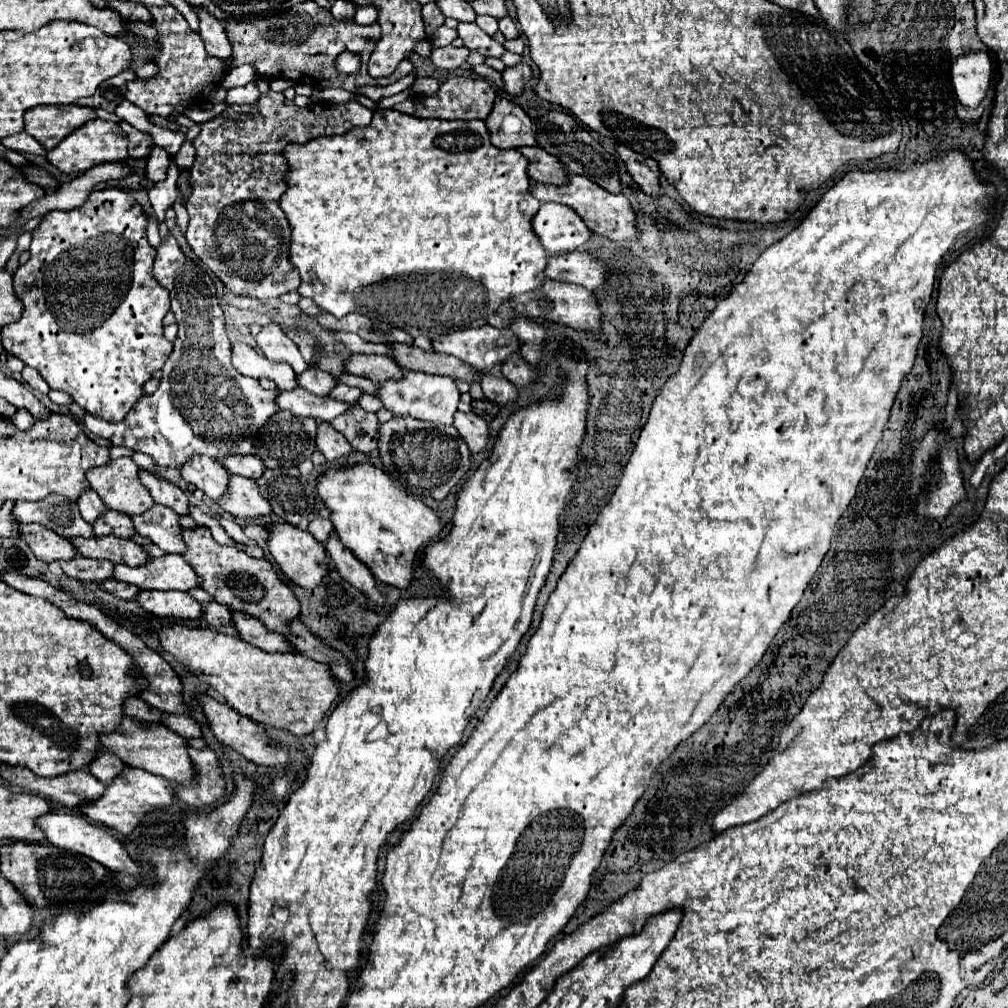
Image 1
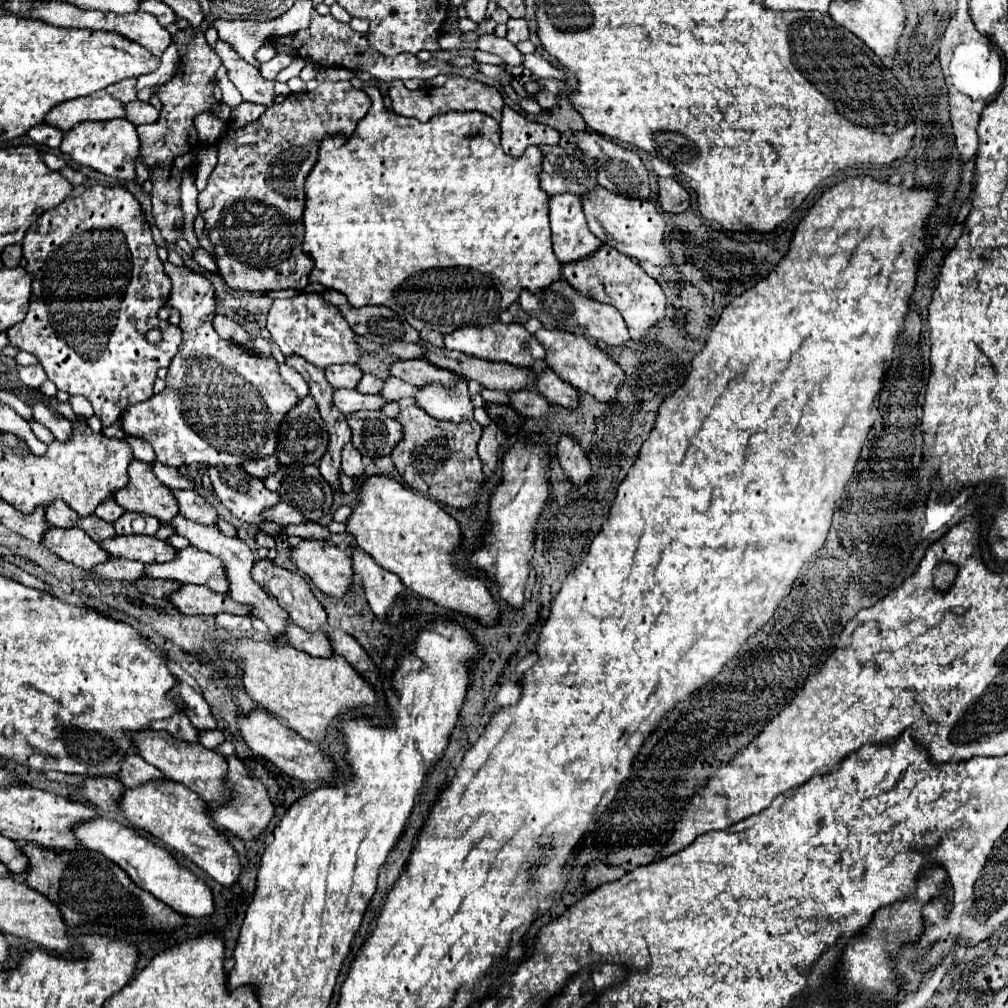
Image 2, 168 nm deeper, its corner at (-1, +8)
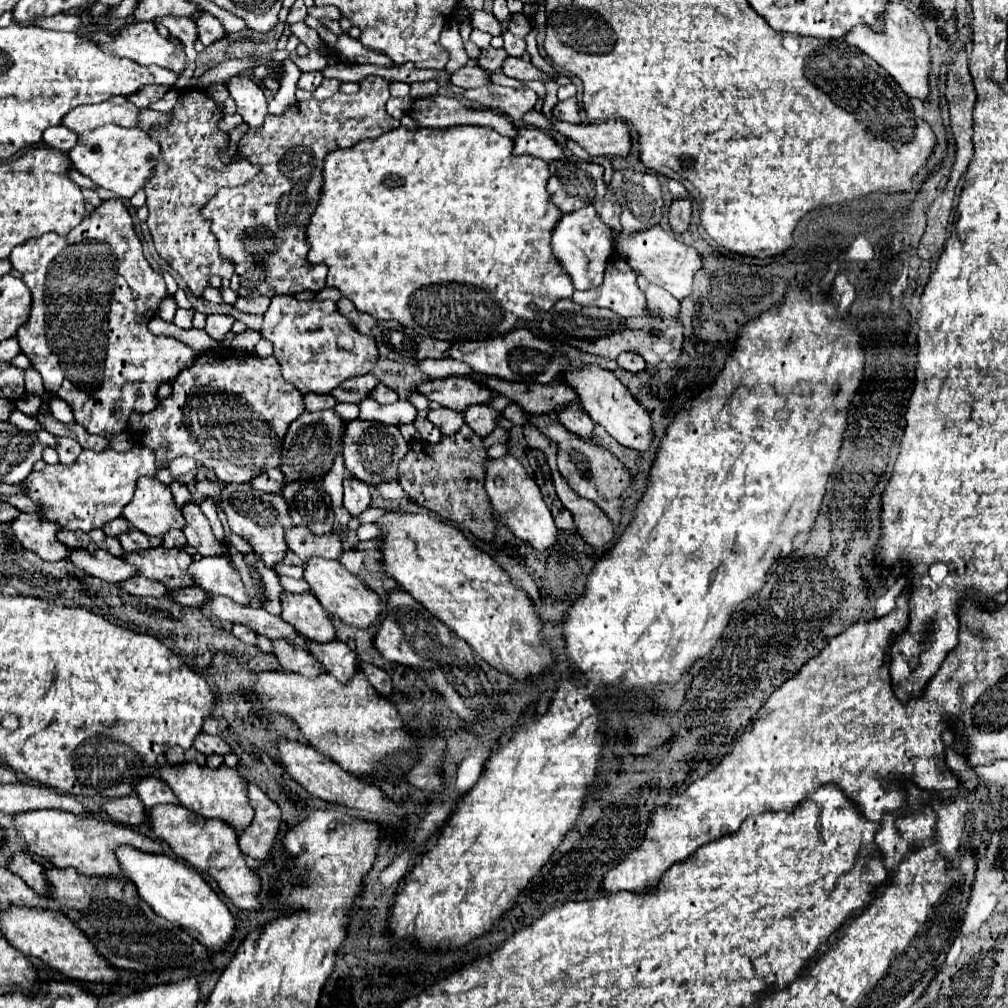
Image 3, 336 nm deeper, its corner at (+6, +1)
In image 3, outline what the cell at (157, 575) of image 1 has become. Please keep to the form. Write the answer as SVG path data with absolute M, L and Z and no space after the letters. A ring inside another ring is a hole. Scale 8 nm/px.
M201 557L199 561L191 563L187 573L193 577L197 587L205 589L211 595L229 597L239 605L249 603L237 569L223 557Z

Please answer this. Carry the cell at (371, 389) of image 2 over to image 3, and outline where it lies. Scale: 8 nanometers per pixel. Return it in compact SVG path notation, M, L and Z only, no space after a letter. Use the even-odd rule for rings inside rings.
M381 383L375 387L375 391L371 391L371 393L369 393L369 397L371 397L371 399L375 397L375 401L377 401L377 403L381 403L381 405L385 405L385 403L395 403L395 401L399 399L399 397L397 397L397 393L395 393L393 389L387 389L387 387L385 387L385 385L381 385Z

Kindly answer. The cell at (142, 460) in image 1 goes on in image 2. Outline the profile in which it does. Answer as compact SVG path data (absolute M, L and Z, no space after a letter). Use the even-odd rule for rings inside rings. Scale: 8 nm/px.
M152 464L152 470L154 474L158 476L158 480L162 484L166 484L168 488L186 488L186 490L194 490L194 482L190 478L184 478L176 468L170 468L170 466L162 466L162 464Z

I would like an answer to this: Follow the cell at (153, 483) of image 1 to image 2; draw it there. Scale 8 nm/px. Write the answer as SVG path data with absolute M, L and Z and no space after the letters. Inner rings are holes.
M174 490L174 496L180 504L180 514L198 524L216 524L216 508L194 490Z

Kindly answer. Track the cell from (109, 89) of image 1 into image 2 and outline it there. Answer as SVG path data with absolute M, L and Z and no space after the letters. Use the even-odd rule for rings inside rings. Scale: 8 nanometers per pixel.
M130 78L130 80L122 80L122 82L118 82L118 84L112 84L112 86L108 86L106 90L108 90L114 98L122 100L124 104L128 104L128 102L132 102L132 100L138 98L138 96L136 96L136 78Z

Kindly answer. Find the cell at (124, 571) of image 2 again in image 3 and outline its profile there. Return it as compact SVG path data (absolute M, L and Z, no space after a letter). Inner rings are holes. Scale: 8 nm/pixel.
M135 575L135 577L129 577L125 581L119 581L117 585L119 589L123 589L125 593L129 595L139 595L139 597L163 597L163 595L169 595L169 589L163 587L161 583L157 581L151 581L151 579L143 579L141 575Z

